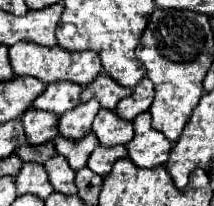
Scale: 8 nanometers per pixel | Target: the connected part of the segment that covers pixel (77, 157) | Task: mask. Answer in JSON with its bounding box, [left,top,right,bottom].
[53,132,99,170]

